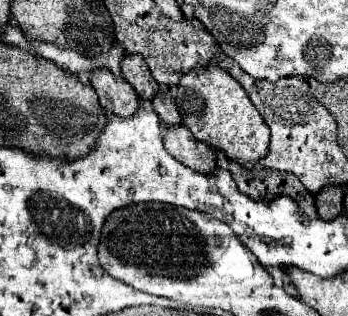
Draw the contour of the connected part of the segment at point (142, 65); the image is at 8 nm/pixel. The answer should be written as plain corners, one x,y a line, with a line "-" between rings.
125,55
123,63
121,63
121,73
123,73
125,81
133,89
137,89
137,95
141,99
151,101
155,97
155,93
159,93
159,83
153,81
143,57
139,57
139,55

